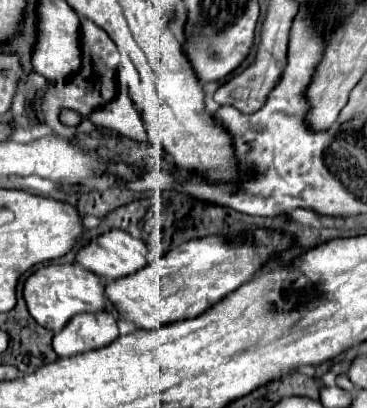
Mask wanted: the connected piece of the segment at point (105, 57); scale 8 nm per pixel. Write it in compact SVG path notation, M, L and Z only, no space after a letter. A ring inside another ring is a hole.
M87 18L81 20L81 36L83 36L83 46L81 46L83 62L81 62L79 72L73 74L71 82L63 84L61 88L55 88L55 86L47 88L47 126L51 126L53 132L61 134L63 138L71 138L79 132L89 134L93 128L97 128L89 122L87 116L93 110L97 110L101 104L107 104L109 100L113 100L113 96L115 96L115 72L117 72L117 64L119 64L117 46L111 42L111 38L107 36L107 32L103 28L99 28L97 24L93 24ZM65 108L79 112L83 122L79 122L77 126L65 126L59 120L59 114Z

